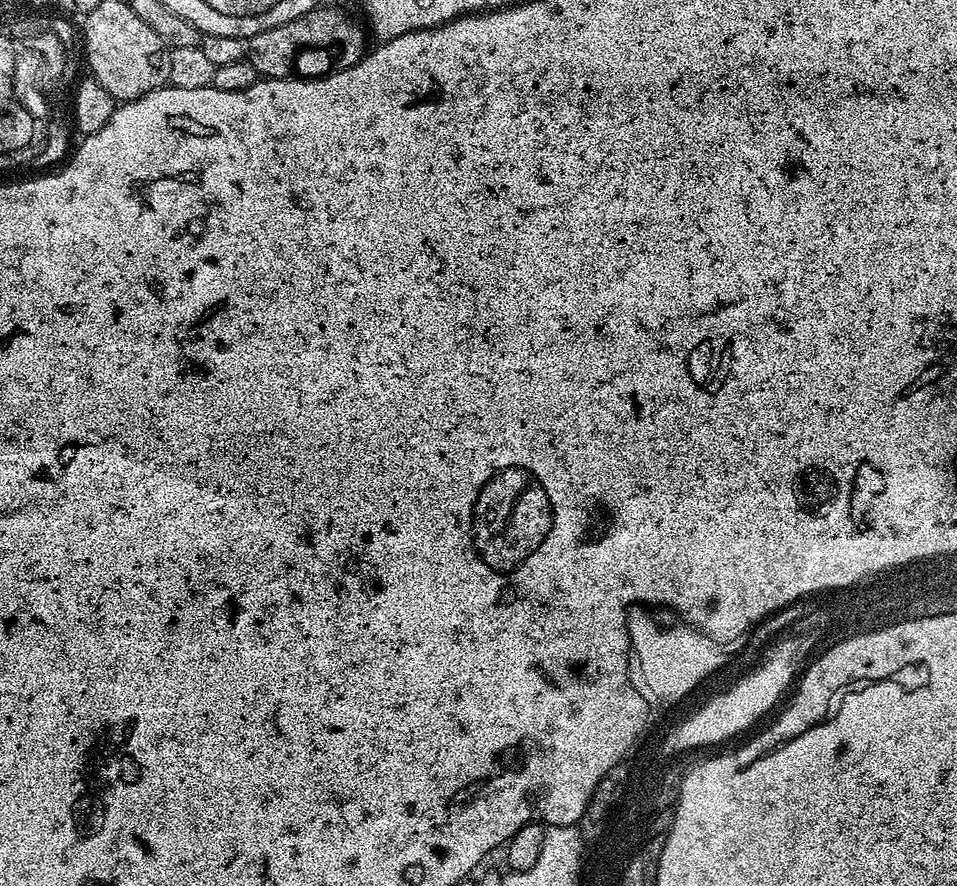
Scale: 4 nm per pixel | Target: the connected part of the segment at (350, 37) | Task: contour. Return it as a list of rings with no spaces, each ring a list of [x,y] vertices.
[[[317,6],[282,26],[247,37],[246,59],[261,77],[269,80],[286,80],[295,76],[301,80],[313,80],[329,72],[346,70],[366,55],[365,29],[361,28],[340,8]]]

